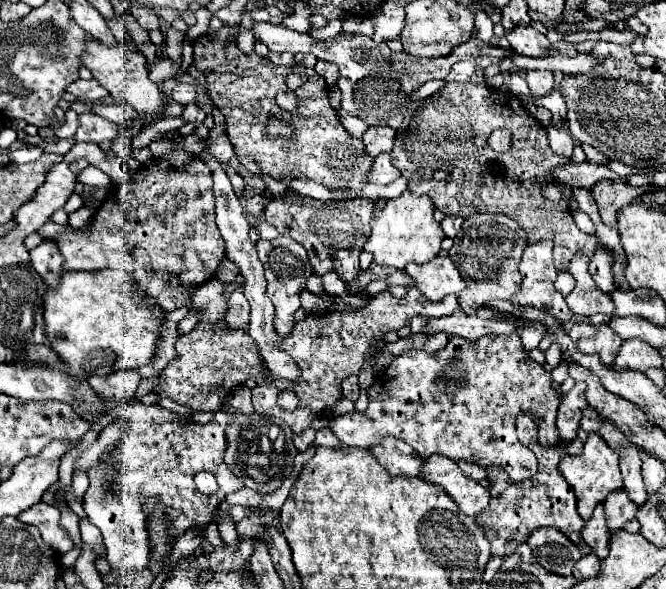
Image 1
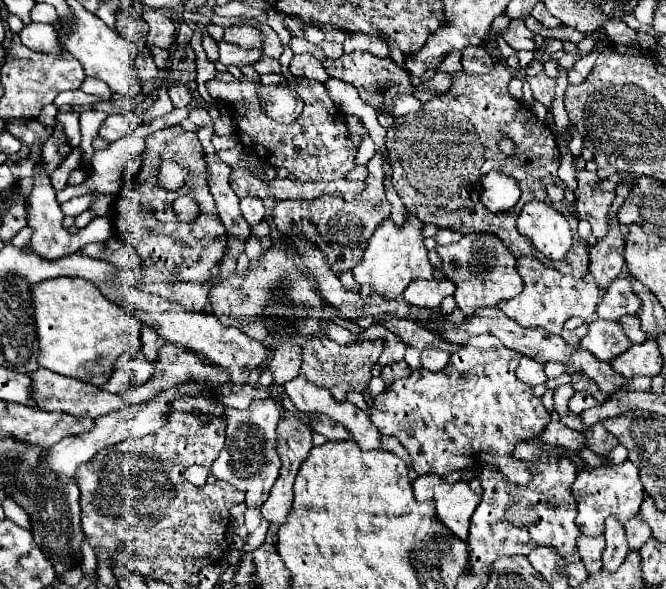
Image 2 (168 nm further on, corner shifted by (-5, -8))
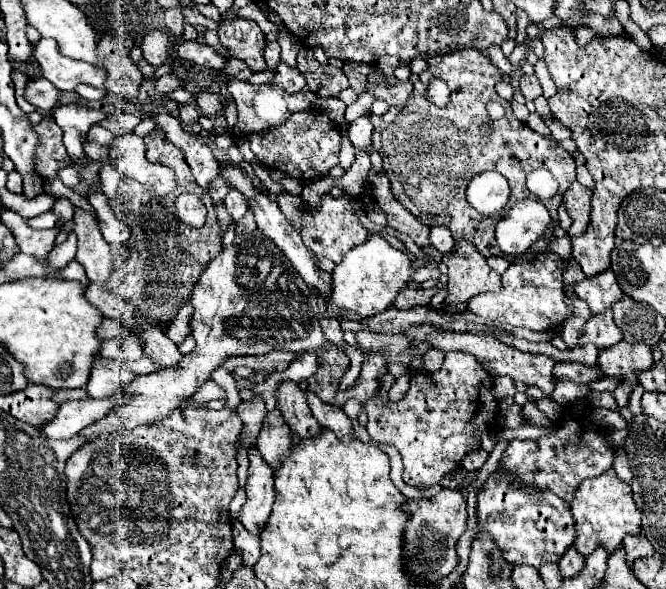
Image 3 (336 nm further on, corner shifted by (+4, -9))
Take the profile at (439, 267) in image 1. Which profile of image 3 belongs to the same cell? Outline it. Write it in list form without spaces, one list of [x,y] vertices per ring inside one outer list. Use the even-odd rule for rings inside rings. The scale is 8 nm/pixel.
[[[405,288],[401,294],[395,298],[395,308],[409,310],[415,306],[425,306],[431,300],[431,290],[417,290],[417,288]]]

